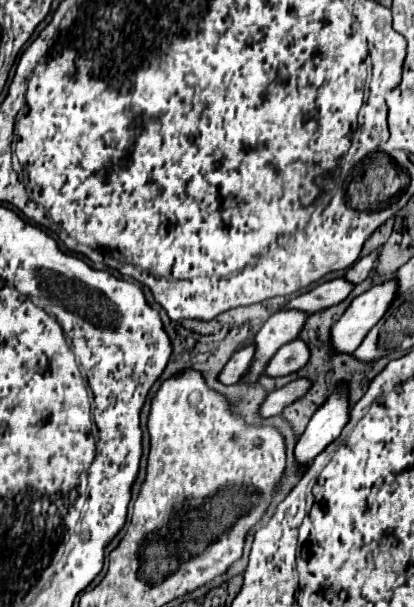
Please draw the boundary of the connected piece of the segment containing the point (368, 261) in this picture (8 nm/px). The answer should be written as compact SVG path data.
M370 252L368 256L362 256L356 264L352 264L346 272L346 280L354 282L354 284L360 284L362 280L366 280L370 276L370 272L376 268L378 264L378 254L380 252Z

